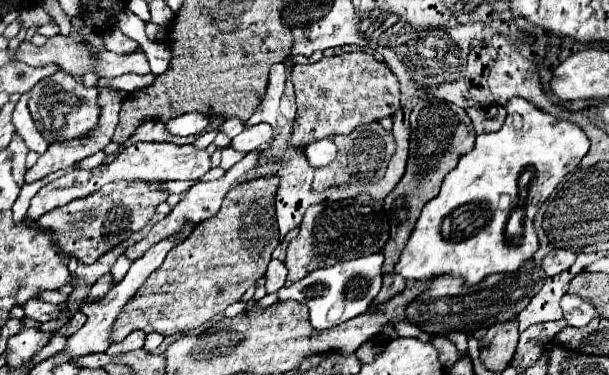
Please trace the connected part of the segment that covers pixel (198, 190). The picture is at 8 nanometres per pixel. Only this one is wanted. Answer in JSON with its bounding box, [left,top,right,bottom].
[126,150,260,260]

